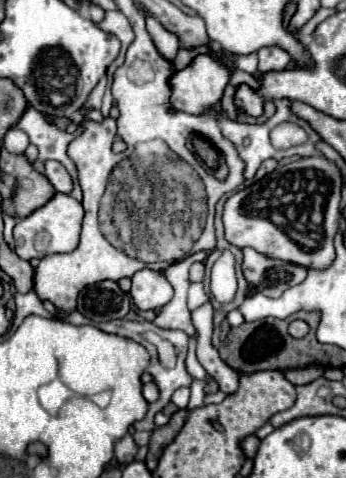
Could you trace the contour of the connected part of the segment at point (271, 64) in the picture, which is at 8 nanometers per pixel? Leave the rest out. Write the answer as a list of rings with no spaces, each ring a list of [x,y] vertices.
[[[269,46],[269,48],[261,48],[259,52],[259,72],[271,72],[271,70],[283,70],[289,66],[291,56],[281,50],[279,46]]]

